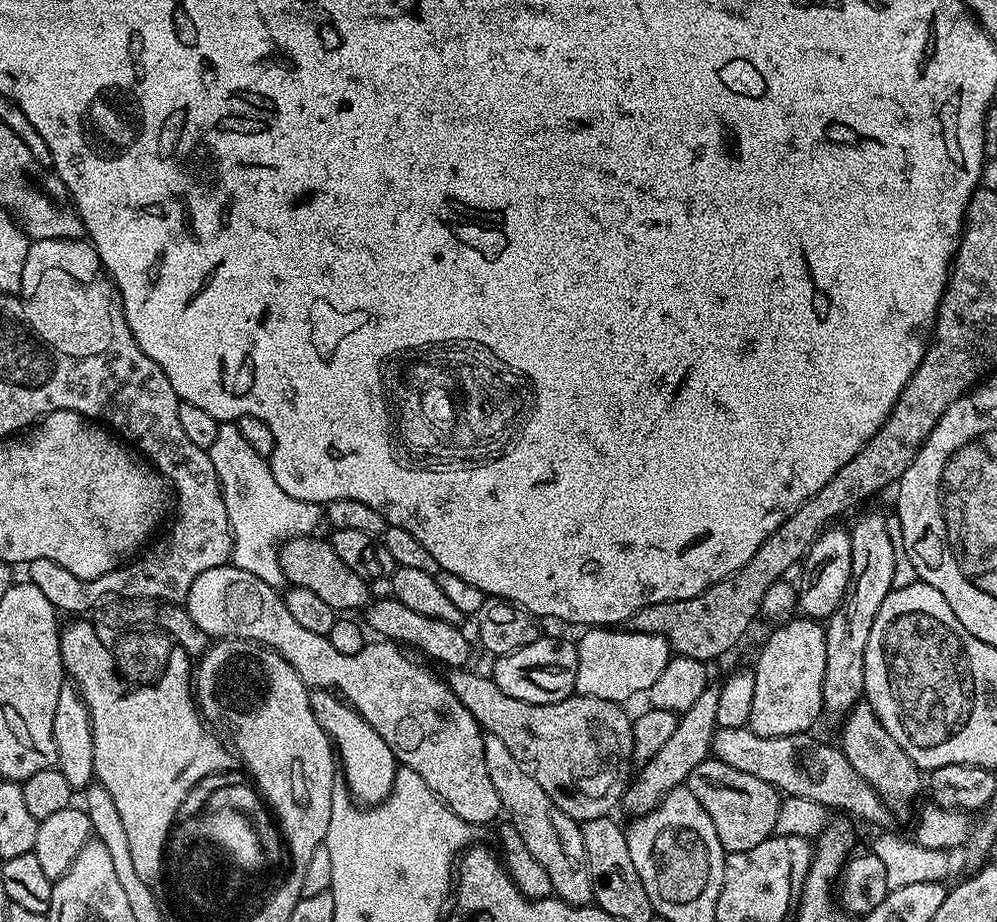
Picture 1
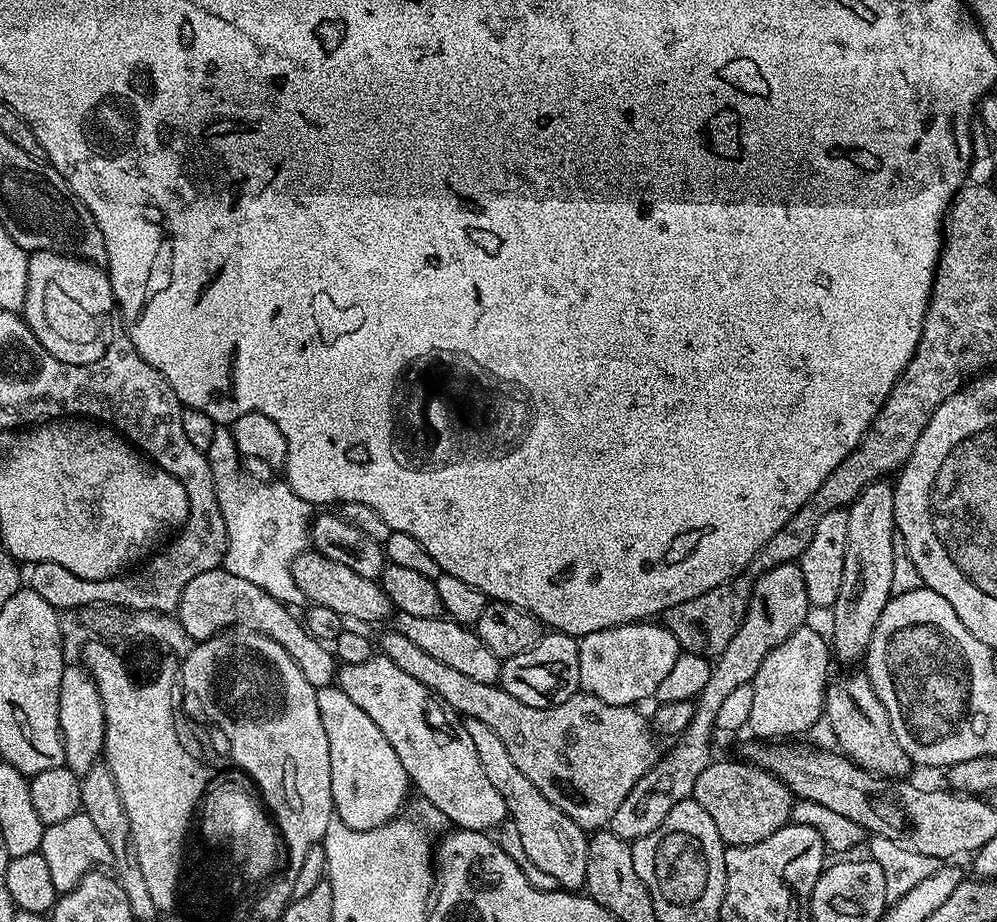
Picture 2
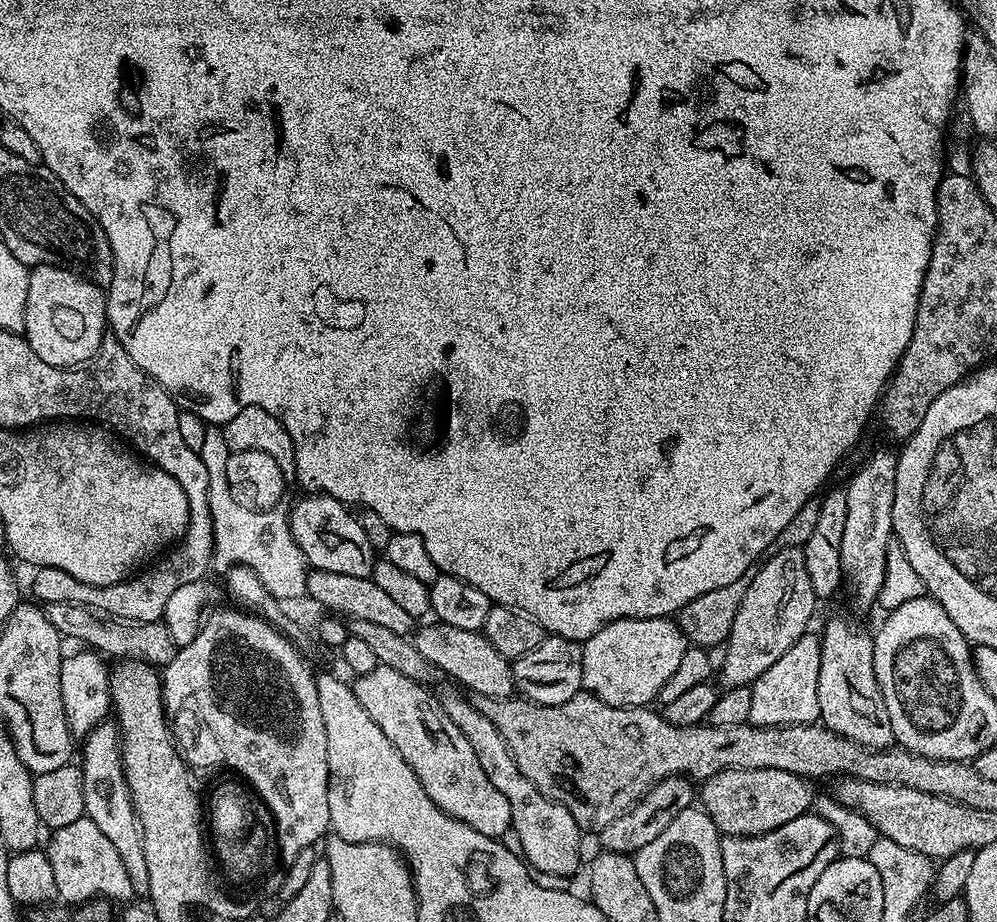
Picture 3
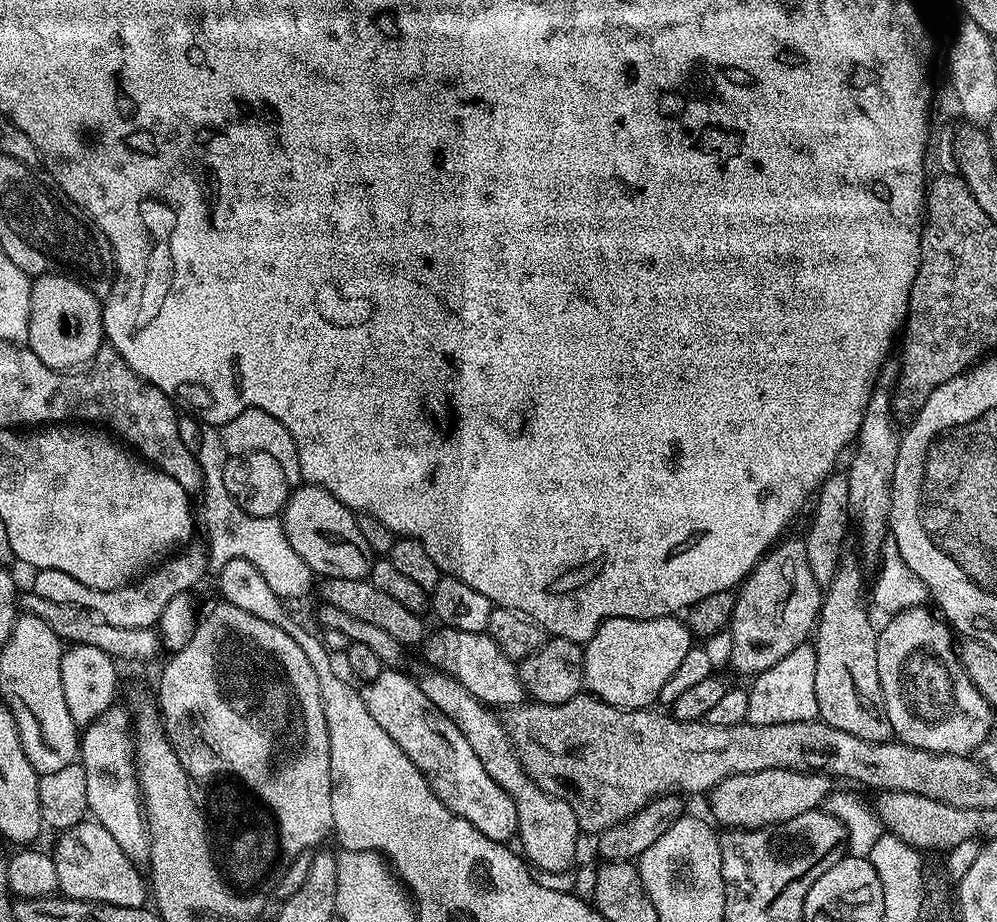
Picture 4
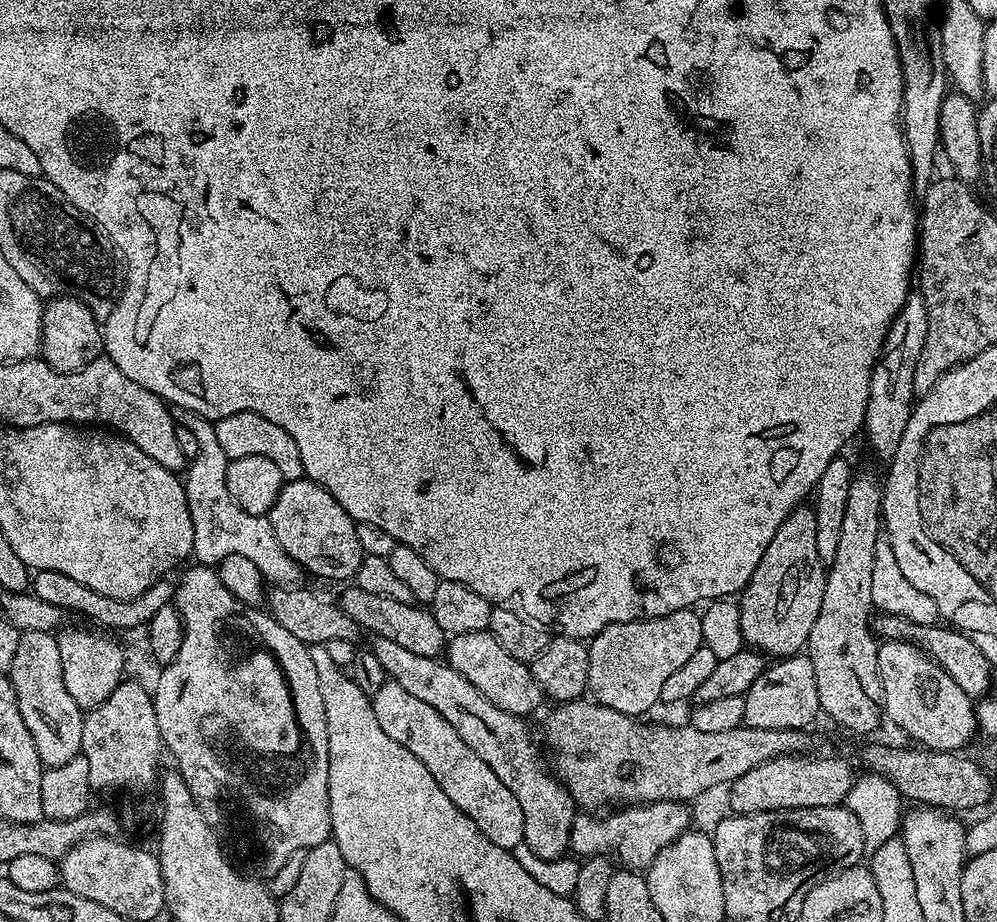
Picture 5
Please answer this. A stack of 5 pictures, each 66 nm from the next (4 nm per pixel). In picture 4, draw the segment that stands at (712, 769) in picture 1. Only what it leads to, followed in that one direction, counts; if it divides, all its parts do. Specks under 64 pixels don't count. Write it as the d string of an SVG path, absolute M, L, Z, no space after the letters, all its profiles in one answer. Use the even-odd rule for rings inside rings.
M775 768L758 770L754 774L738 774L726 778L712 789L711 819L717 825L724 824L720 826L728 830L781 824L790 818L798 818L798 814L817 811L833 788L833 781L827 775L814 771L795 772L789 768Z

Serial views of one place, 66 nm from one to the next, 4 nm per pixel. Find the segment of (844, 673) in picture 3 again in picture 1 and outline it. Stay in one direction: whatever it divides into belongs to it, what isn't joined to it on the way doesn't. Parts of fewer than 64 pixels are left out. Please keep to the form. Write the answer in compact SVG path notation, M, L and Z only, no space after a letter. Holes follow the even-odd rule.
M861 702L851 709L843 717L842 723L844 723L842 751L846 754L850 766L854 766L854 770L858 770L858 774L862 774L866 782L870 782L872 789L884 799L889 809L906 807L919 792L922 792L921 769L917 768L910 754L906 754L906 750L902 750L902 746L898 746L898 742L890 738L886 726L878 722L874 710L867 702Z

